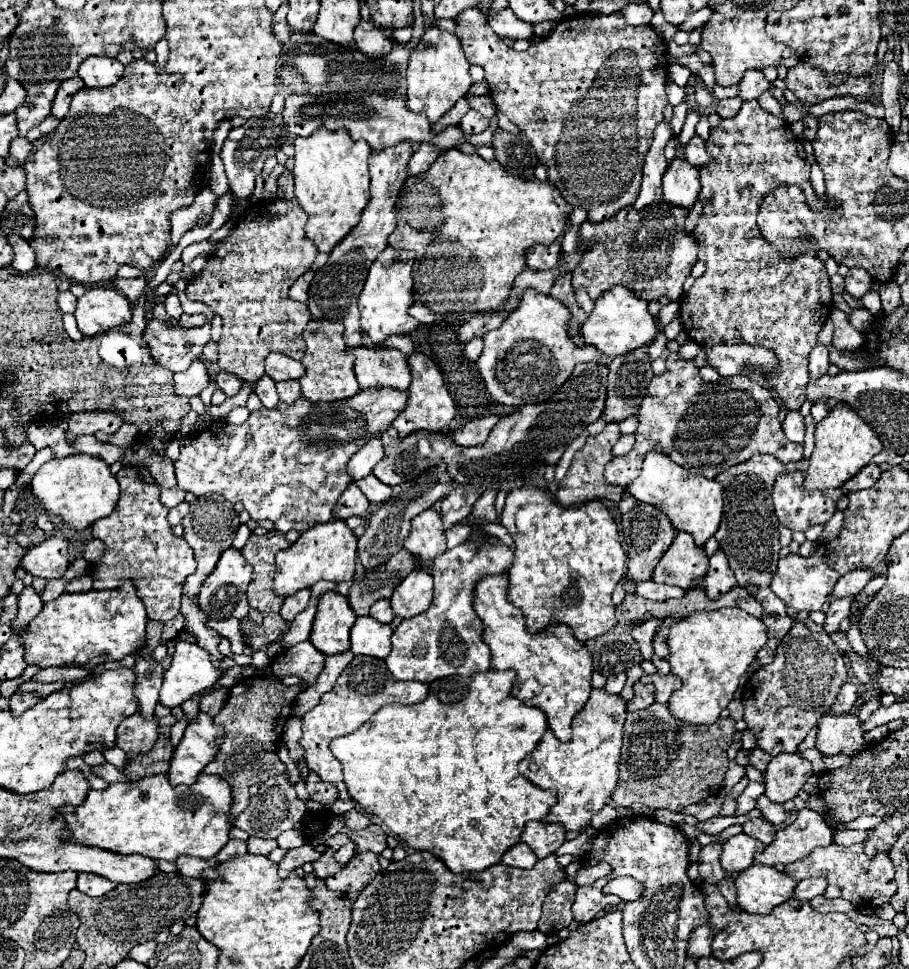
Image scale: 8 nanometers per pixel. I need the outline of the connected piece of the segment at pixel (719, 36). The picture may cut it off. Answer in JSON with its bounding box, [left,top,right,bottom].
[700,5,800,87]

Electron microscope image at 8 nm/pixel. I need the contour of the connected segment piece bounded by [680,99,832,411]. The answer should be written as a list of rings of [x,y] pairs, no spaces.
[[[756,99],[744,101],[736,117],[722,119],[718,127],[710,129],[706,149],[714,157],[714,161],[700,167],[700,201],[704,203],[704,211],[698,225],[692,231],[692,235],[696,235],[696,239],[700,241],[698,259],[704,261],[706,271],[680,299],[682,327],[688,333],[688,337],[702,347],[714,347],[722,343],[750,343],[772,349],[780,359],[780,371],[776,377],[770,377],[770,385],[776,389],[782,403],[788,405],[786,409],[798,411],[804,403],[804,391],[808,383],[808,355],[818,341],[820,329],[832,313],[830,277],[826,273],[824,261],[816,255],[816,243],[812,243],[812,239],[804,239],[804,251],[800,255],[780,257],[776,247],[772,247],[762,237],[756,225],[756,215],[760,211],[762,199],[780,185],[800,187],[812,211],[824,209],[826,197],[817,197],[810,181],[810,163],[798,157],[796,139],[792,137],[790,125],[774,117],[772,113],[764,111]]]

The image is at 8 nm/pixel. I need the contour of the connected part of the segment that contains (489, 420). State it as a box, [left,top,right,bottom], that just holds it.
[448,415,498,447]

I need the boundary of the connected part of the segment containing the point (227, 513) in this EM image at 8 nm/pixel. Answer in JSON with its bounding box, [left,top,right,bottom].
[182,495,240,599]

